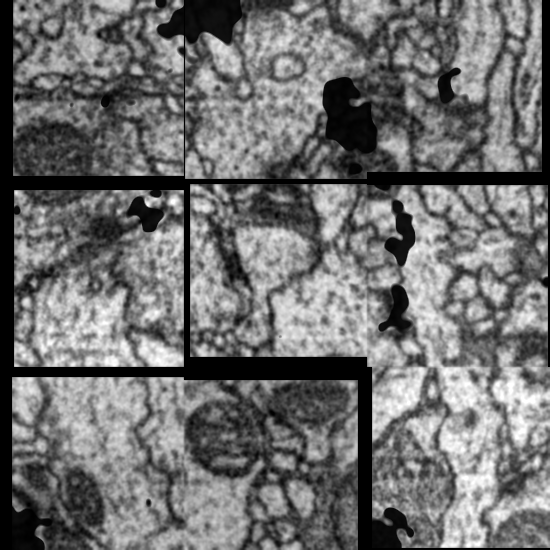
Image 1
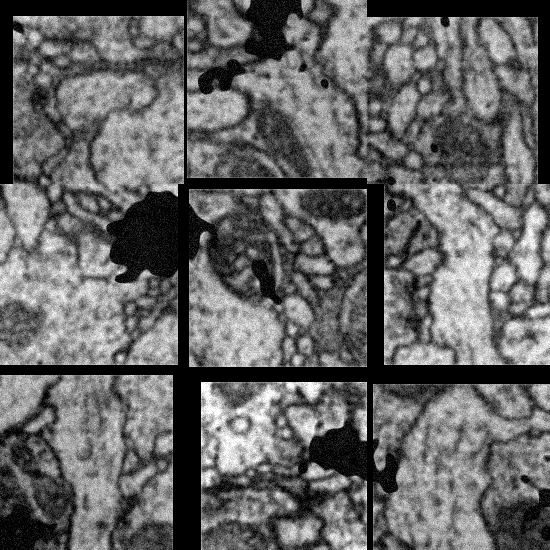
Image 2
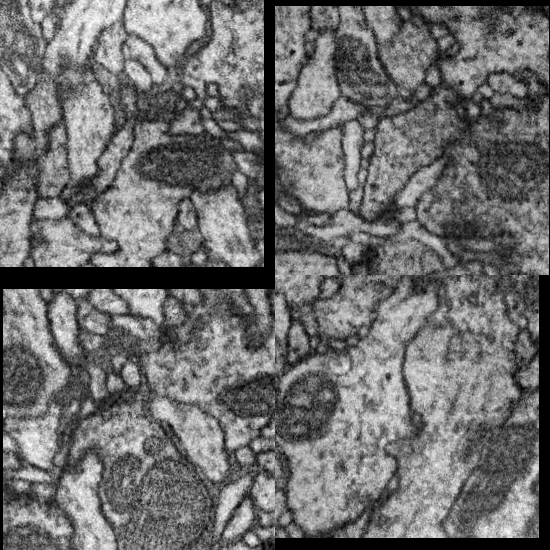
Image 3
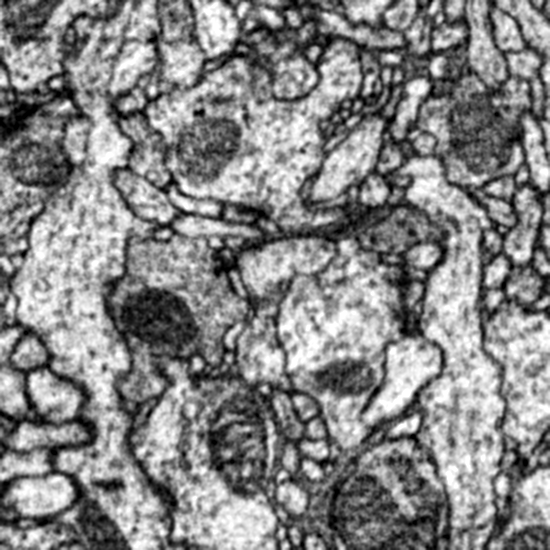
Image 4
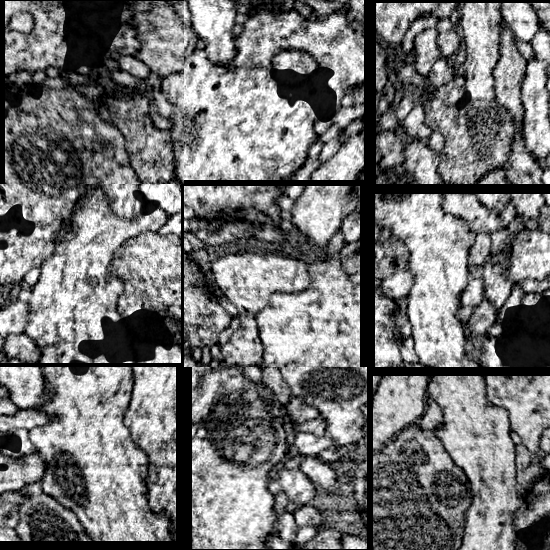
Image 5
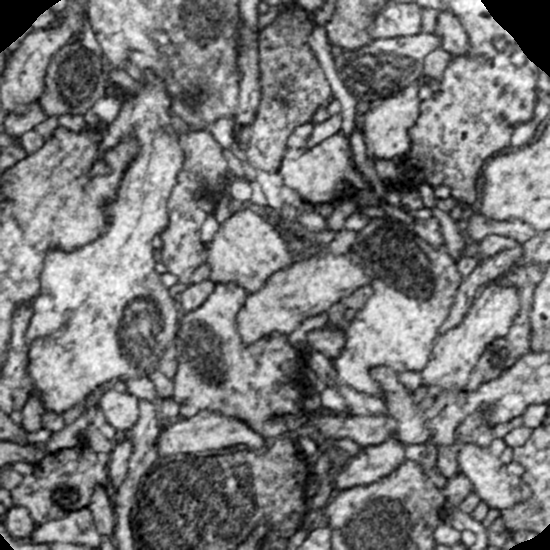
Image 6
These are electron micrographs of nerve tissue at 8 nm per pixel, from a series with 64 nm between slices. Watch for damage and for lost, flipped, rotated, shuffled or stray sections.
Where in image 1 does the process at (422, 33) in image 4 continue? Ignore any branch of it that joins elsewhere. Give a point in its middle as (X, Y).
(403, 56)

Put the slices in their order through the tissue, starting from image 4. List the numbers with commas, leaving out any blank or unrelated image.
4, 2, 5, 1, 3, 6

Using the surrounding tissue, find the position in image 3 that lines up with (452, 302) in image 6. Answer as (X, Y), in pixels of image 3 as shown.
(126, 151)

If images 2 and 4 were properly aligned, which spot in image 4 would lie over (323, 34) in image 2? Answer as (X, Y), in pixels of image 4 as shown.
(142, 410)

